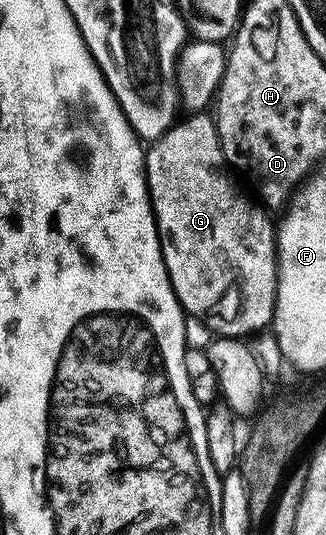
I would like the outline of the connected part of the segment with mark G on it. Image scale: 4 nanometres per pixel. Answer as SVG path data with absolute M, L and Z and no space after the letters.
M195 111L182 119L176 120L170 129L166 129L160 137L150 142L145 153L145 168L147 171L147 194L151 197L151 210L155 213L155 225L159 229L159 250L163 253L163 262L171 280L171 286L179 304L190 316L197 317L207 325L212 334L222 337L243 339L246 333L255 333L272 324L275 316L275 294L279 287L279 267L277 264L277 229L267 216L268 210L262 204L250 201L241 190L235 186L230 177L227 160L223 157L223 148L219 142L219 132L215 126L214 116L207 111Z

